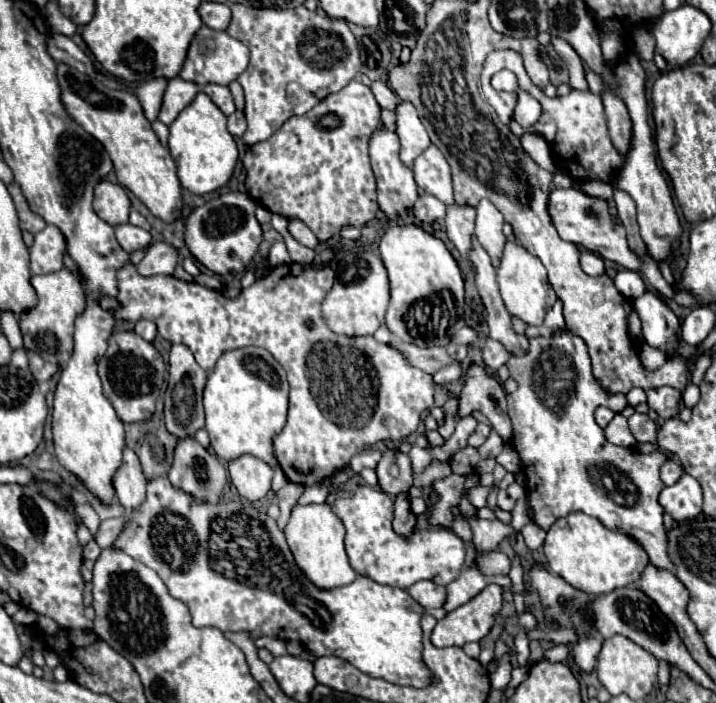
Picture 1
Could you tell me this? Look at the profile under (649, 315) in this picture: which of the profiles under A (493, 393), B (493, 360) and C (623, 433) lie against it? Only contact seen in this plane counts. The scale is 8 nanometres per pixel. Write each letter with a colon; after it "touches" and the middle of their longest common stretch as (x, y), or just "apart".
A: apart
B: apart
C: apart

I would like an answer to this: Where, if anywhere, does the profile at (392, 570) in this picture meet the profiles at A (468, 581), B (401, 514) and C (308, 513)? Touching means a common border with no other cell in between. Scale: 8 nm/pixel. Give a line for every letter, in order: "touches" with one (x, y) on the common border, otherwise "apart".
A: touches (455, 578)
B: touches (392, 522)
C: touches (344, 539)

